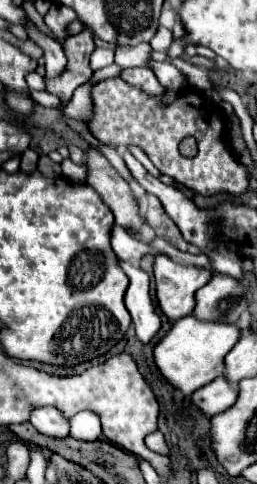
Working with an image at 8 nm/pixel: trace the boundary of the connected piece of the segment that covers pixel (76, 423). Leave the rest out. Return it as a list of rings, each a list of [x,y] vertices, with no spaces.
[[[80,411],[76,417],[70,419],[70,435],[80,441],[102,439],[100,417],[96,417],[94,411]]]

